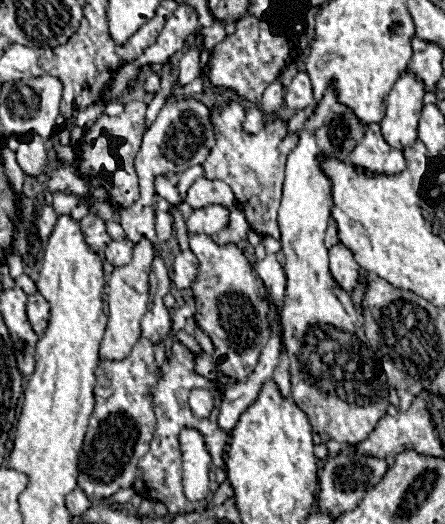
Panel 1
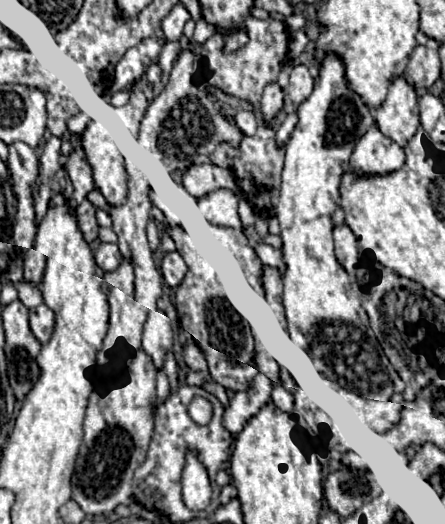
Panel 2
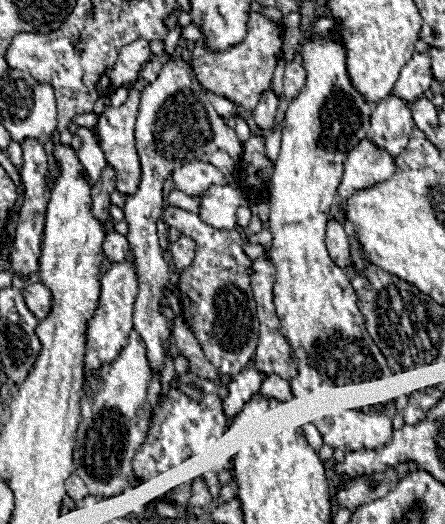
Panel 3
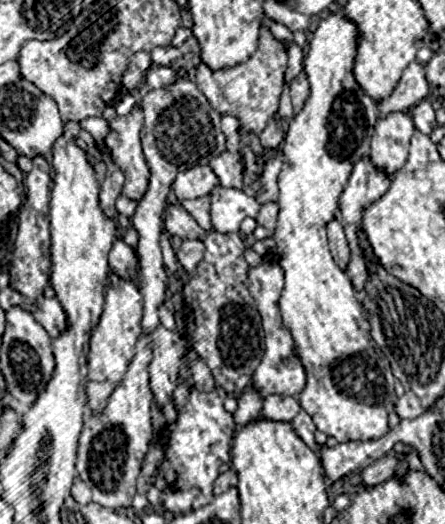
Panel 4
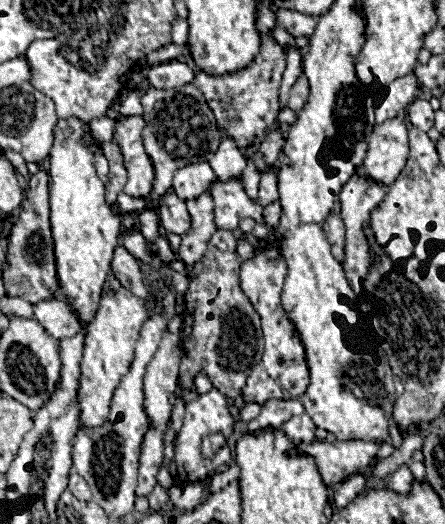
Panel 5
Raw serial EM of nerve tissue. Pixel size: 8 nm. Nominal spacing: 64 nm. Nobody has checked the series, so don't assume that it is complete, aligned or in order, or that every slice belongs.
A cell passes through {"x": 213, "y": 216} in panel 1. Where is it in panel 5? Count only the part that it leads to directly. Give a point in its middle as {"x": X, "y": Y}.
{"x": 232, "y": 203}

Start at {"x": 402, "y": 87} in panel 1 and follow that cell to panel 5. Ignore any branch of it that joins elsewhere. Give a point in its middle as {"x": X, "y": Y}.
{"x": 388, "y": 151}

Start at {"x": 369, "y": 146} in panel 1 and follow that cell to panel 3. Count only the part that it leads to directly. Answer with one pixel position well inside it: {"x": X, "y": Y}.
{"x": 366, "y": 167}

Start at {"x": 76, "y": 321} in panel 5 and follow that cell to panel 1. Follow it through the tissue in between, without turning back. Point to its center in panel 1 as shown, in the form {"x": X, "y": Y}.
{"x": 38, "y": 309}

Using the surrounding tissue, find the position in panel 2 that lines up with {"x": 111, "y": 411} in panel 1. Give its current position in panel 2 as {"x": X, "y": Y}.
{"x": 108, "y": 423}

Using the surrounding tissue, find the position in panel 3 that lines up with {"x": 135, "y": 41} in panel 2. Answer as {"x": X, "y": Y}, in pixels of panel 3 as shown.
{"x": 130, "y": 40}

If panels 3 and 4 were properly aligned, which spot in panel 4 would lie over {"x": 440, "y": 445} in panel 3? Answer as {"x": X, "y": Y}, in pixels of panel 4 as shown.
{"x": 435, "y": 436}

